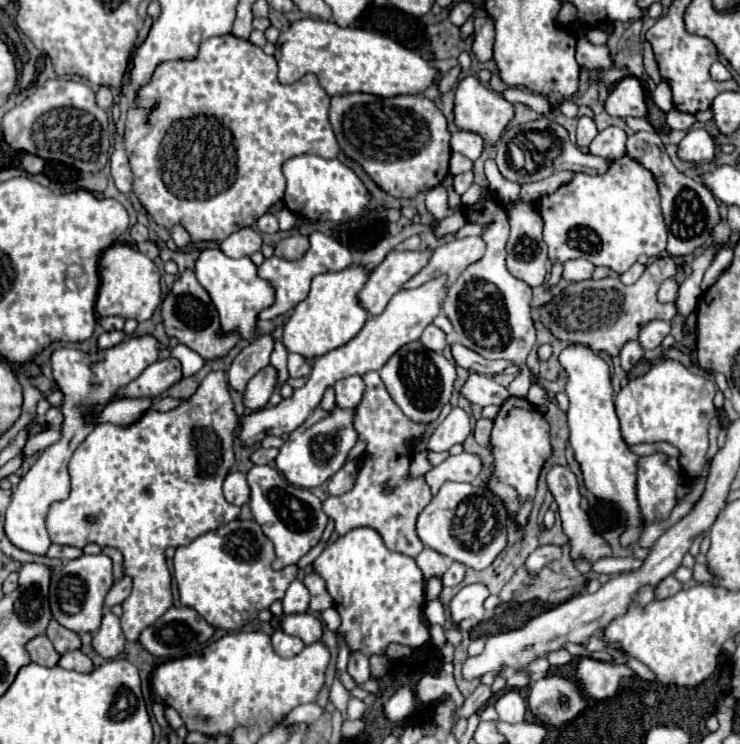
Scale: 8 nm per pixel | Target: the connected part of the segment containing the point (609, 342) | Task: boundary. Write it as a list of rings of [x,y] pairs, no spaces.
[[[659,257],[647,265],[645,273],[633,285],[623,285],[619,279],[613,277],[569,283],[561,295],[553,297],[537,311],[537,317],[561,341],[583,343],[589,345],[593,351],[607,351],[611,357],[615,357],[627,341],[635,341],[639,337],[639,327],[643,323],[649,323],[653,319],[671,321],[675,317],[675,303],[657,301],[659,285],[675,273],[675,261],[671,257]]]

